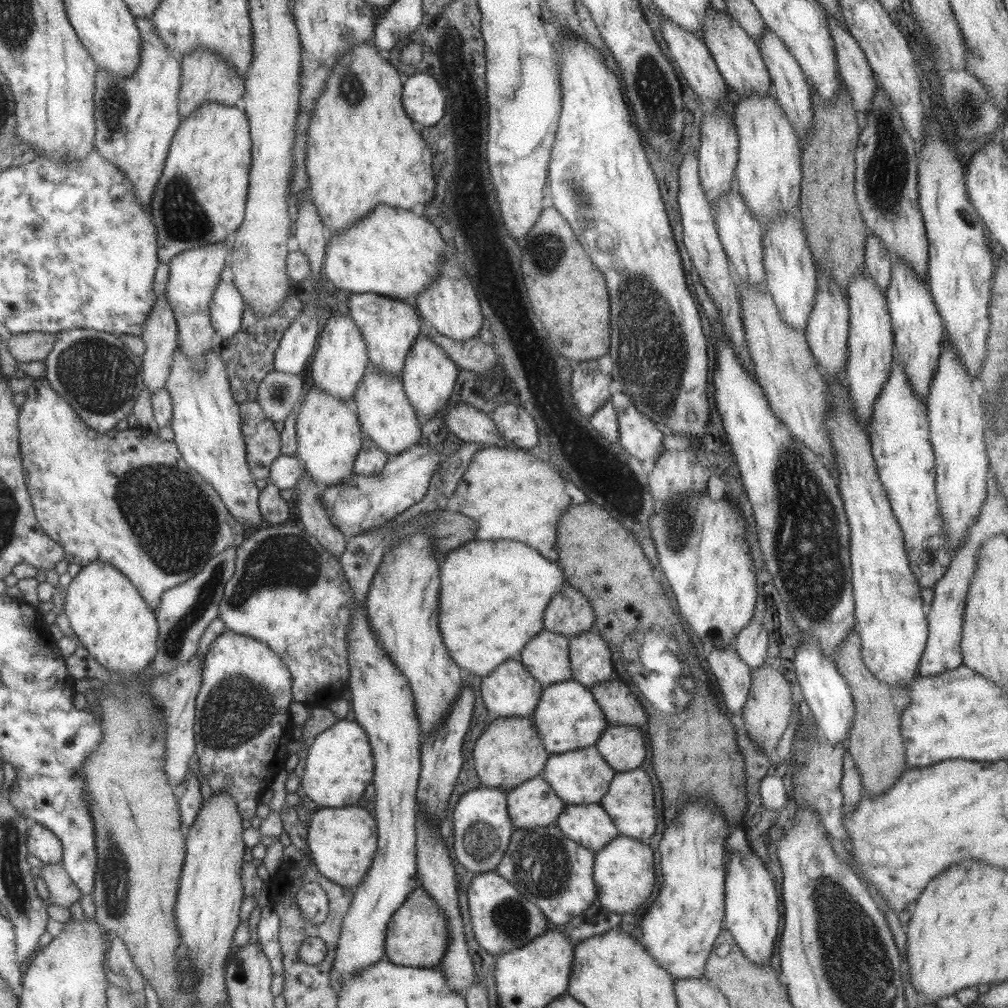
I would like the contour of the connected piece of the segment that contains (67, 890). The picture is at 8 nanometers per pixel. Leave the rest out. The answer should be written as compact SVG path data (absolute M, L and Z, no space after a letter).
M59 863L43 865L39 878L44 881L48 890L48 904L69 910L73 903L82 898L82 894L77 890L77 887Z

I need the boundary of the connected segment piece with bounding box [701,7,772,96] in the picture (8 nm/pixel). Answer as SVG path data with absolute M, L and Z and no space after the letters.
M707 7L703 16L702 41L713 57L717 70L727 86L739 95L749 93L772 93L770 78L763 64L758 46L735 20L727 14L717 12L713 7Z

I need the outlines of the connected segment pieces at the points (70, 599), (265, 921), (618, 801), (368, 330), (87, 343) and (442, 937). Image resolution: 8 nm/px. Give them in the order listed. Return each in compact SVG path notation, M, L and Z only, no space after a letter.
M93 561L82 566L66 587L63 604L73 634L87 652L109 672L137 672L153 660L158 636L155 613L149 610L130 580L109 563Z
M269 905L261 908L261 915L256 926L255 936L260 949L269 961L272 971L270 991L275 997L283 988L282 954L278 943L279 917Z
M639 767L631 771L616 772L609 783L607 792L598 802L601 808L610 816L618 835L631 839L649 838L655 830L655 810L653 809L653 789L649 783L649 777Z
M374 292L350 293L349 314L367 347L368 362L377 372L401 376L408 348L420 335L420 317L411 300L394 299Z
M72 328L65 330L65 332L56 332L53 335L53 346L47 353L47 358L44 360L49 387L61 399L65 399L69 403L69 406L85 422L88 428L99 432L99 434L107 433L111 428L115 428L117 422L130 414L133 403L140 394L140 388L143 384L141 380L141 358L129 352L121 344L118 336L113 336L108 332Z
M414 888L389 917L382 944L381 960L413 968L432 968L446 949L446 918L435 901L421 888Z

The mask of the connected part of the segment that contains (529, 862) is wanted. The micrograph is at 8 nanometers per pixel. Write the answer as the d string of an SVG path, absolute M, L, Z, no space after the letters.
M549 825L514 830L494 872L537 907L549 923L560 926L596 902L593 864L592 851L569 841L556 825Z

